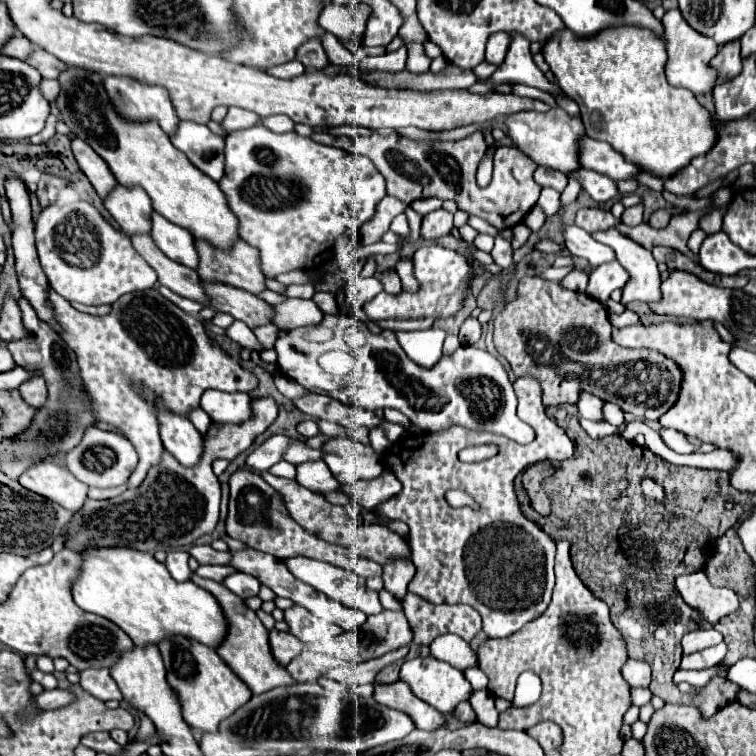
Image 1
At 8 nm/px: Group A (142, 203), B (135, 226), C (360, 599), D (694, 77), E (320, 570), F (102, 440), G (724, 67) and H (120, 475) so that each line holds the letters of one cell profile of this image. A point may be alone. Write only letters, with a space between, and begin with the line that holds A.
A B
C E
D
F H
G

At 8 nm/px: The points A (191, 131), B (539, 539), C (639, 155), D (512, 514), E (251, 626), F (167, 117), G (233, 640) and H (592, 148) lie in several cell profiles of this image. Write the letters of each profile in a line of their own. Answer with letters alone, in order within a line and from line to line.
A
B D
C
E G
F
H

